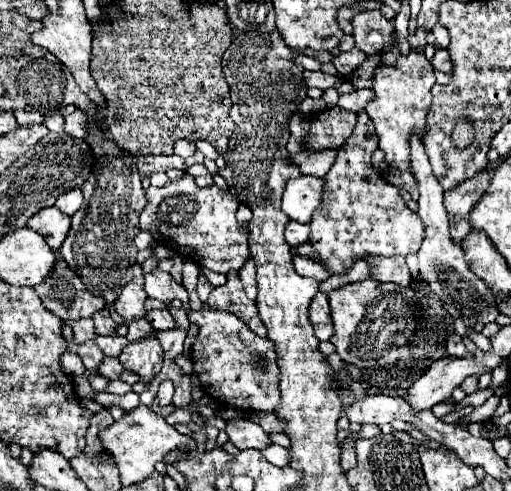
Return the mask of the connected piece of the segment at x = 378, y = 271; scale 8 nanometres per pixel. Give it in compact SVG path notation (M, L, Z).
M372 257L372 279L382 283L396 283L400 287L408 287L412 283L412 275L404 257Z

